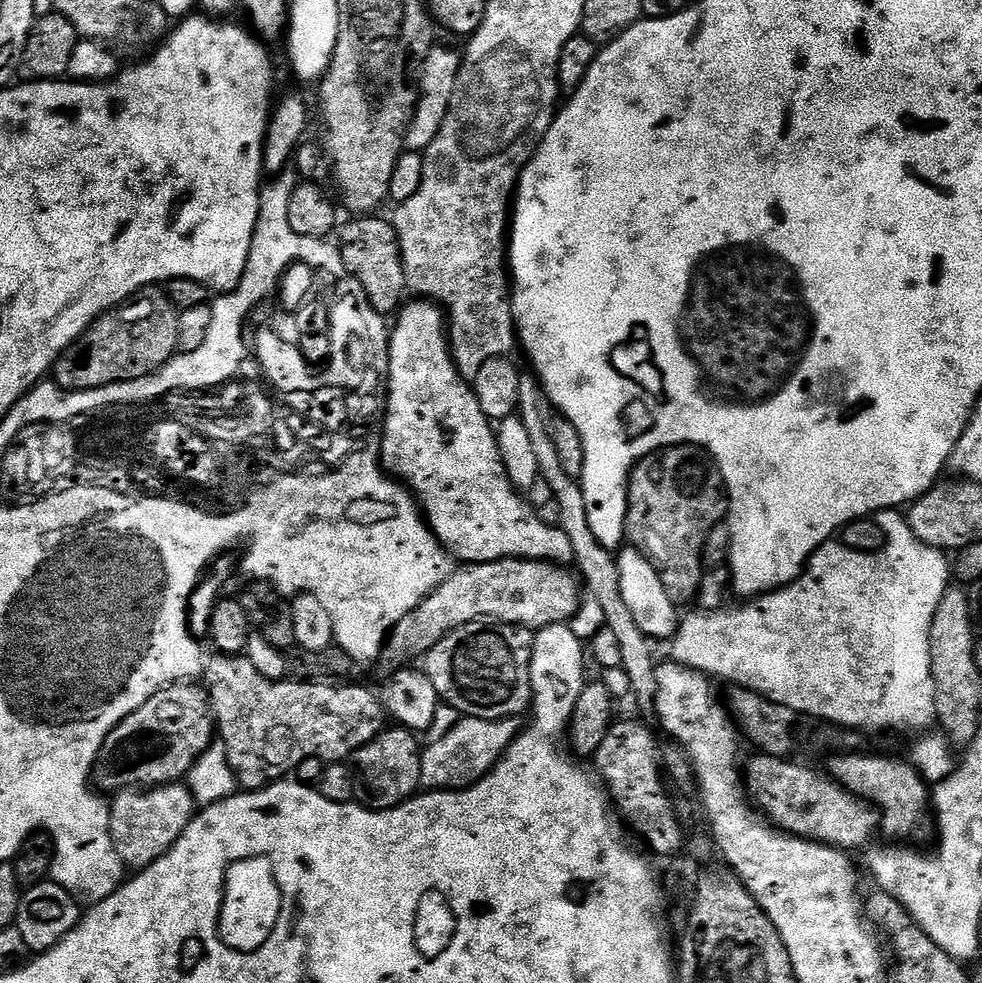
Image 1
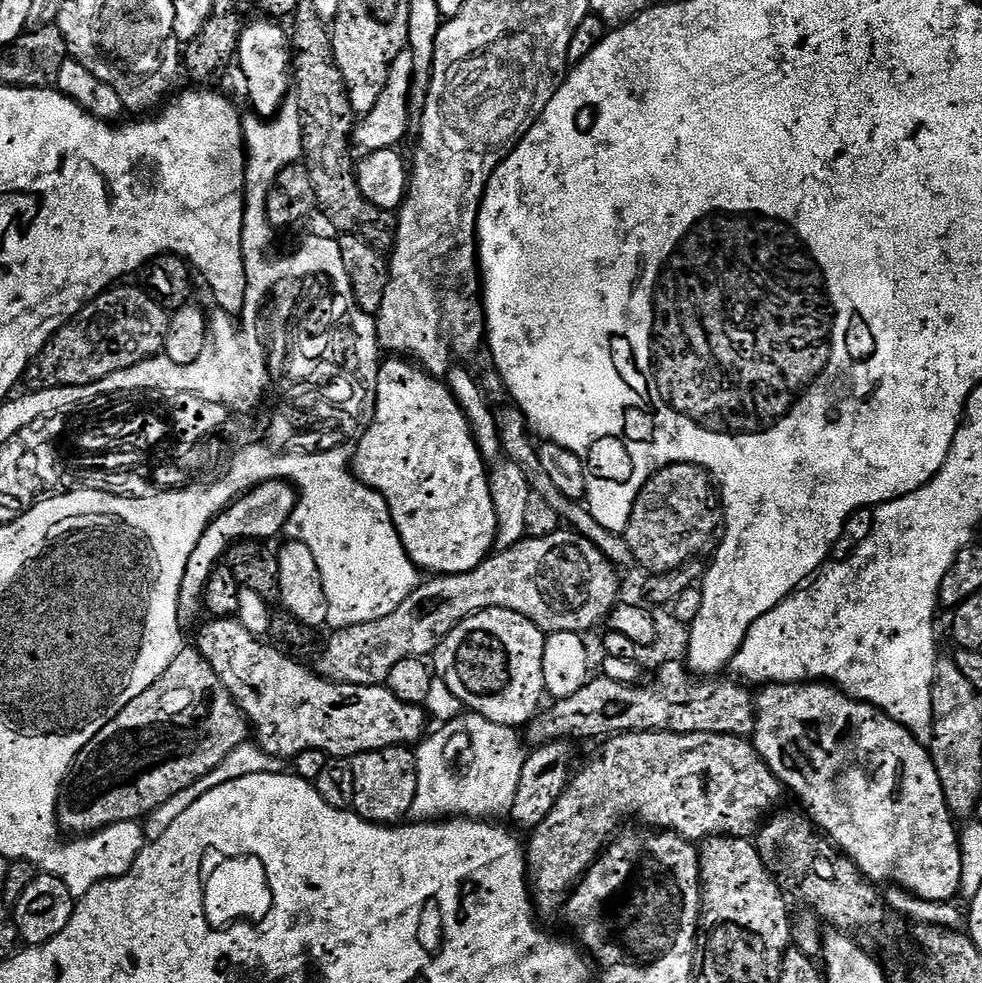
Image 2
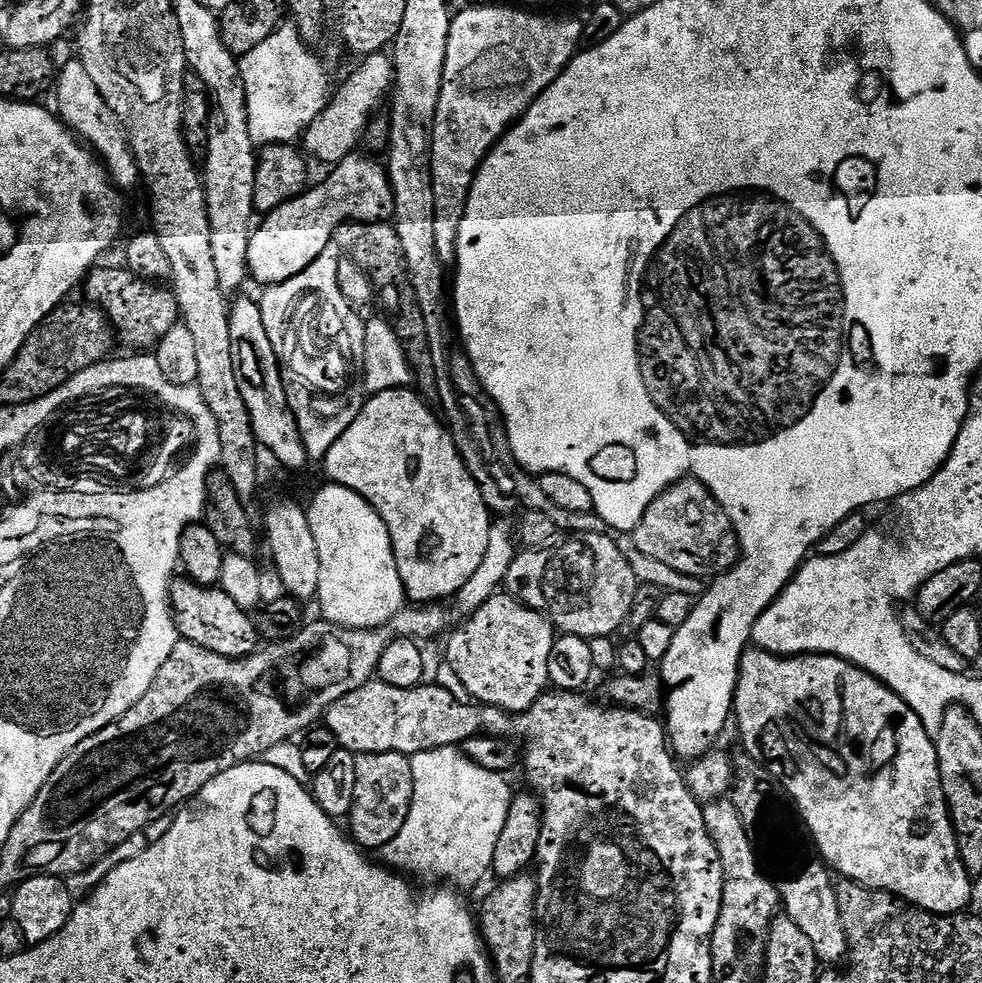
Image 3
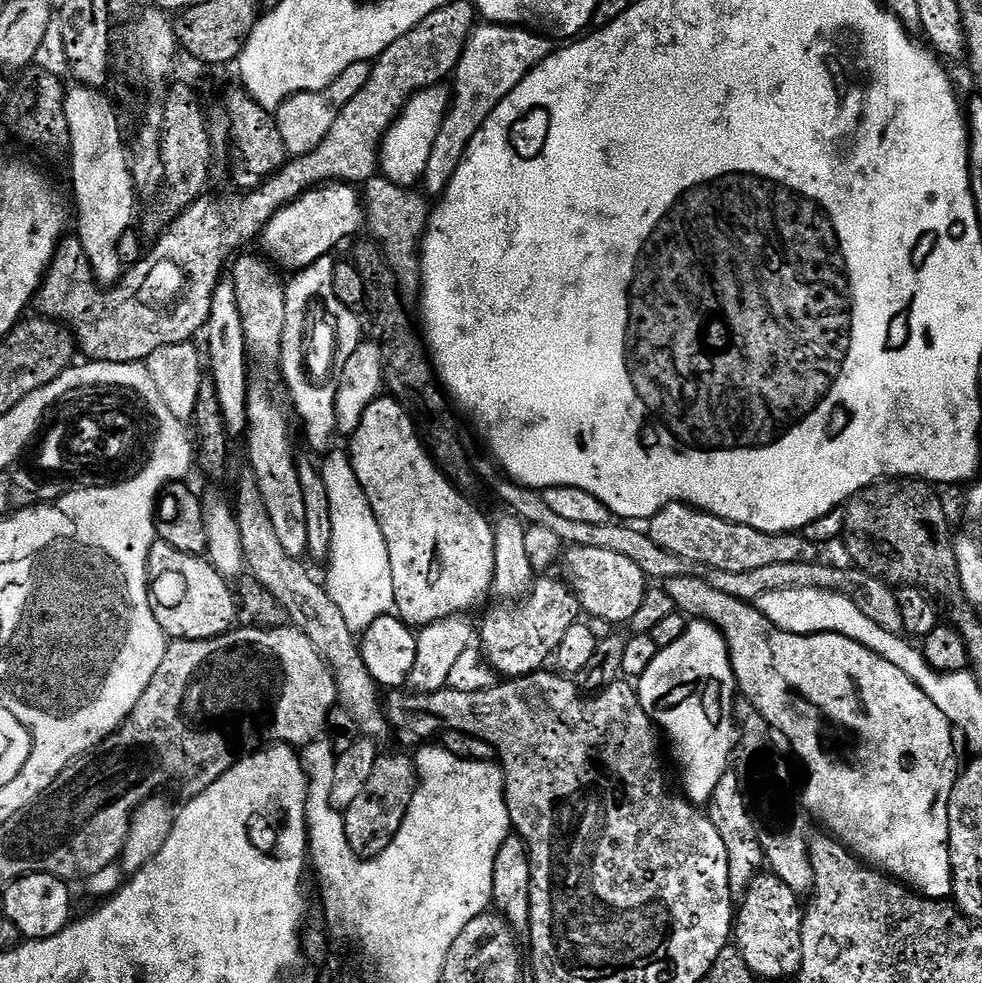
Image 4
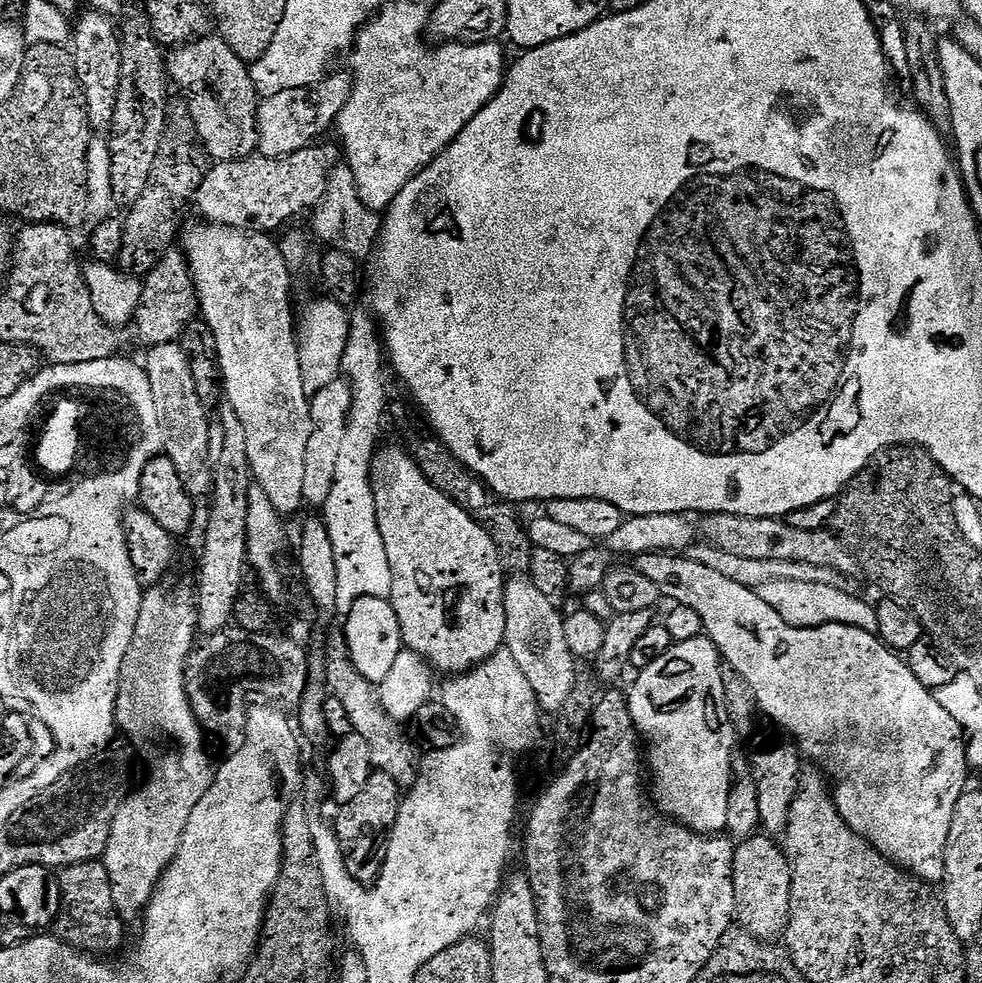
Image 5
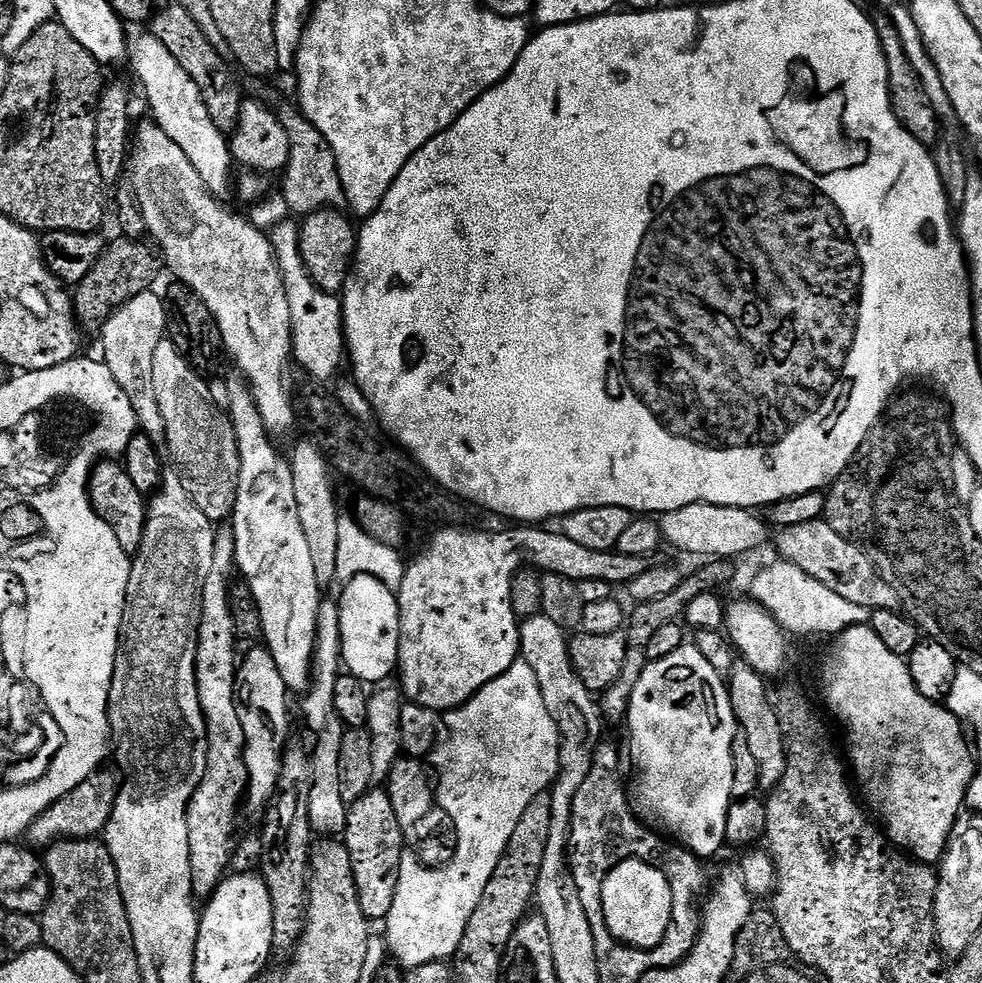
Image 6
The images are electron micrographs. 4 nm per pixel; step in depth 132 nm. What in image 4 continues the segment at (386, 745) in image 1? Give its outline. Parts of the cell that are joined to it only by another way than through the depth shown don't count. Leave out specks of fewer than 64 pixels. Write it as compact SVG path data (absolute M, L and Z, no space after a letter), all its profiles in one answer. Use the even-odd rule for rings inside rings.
M381 755L376 761L370 778L362 786L362 792L350 802L344 813L344 829L346 842L350 842L350 850L361 860L372 860L390 842L394 842L394 834L402 826L406 818L408 803L412 801L414 791L414 764L404 756Z

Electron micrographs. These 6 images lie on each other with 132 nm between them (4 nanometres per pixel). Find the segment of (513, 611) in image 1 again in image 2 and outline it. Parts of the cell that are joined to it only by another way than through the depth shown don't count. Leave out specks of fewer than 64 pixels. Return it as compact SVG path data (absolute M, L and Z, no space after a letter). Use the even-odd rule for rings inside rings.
M561 530L554 536L546 538L525 538L519 544L516 544L505 551L499 551L497 554L489 555L487 560L484 560L474 570L463 572L462 574L454 574L453 576L437 575L427 584L421 583L414 591L408 595L406 602L402 602L402 606L398 606L398 610L394 610L386 616L386 618L378 618L374 622L366 622L358 626L341 627L341 632L336 632L328 640L328 649L320 656L320 661L314 664L315 671L323 676L325 680L332 680L336 684L379 684L387 685L390 678L390 670L394 670L394 666L398 666L398 662L406 662L407 660L415 660L417 658L428 658L435 653L440 647L440 643L452 633L458 625L460 625L467 616L473 616L475 612L484 612L488 608L505 608L506 610L514 610L518 614L522 614L526 618L530 618L530 622L534 622L542 629L545 634L553 632L578 632L588 634L588 631L595 626L599 620L607 621L612 613L612 610L617 606L621 599L621 577L618 575L616 565L610 563L602 554L602 550L598 550L598 546L594 546L594 542L590 542L584 536L578 536L571 530Z

